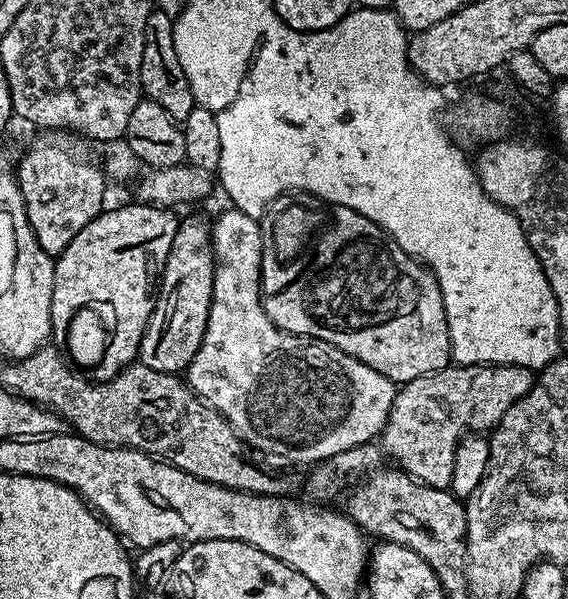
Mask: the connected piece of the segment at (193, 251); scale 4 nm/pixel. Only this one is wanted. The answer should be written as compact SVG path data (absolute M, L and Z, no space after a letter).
M185 217L178 223L171 251L156 291L155 308L140 344L140 363L151 370L173 375L188 369L202 345L210 304L213 301L214 270L212 229L201 218Z

